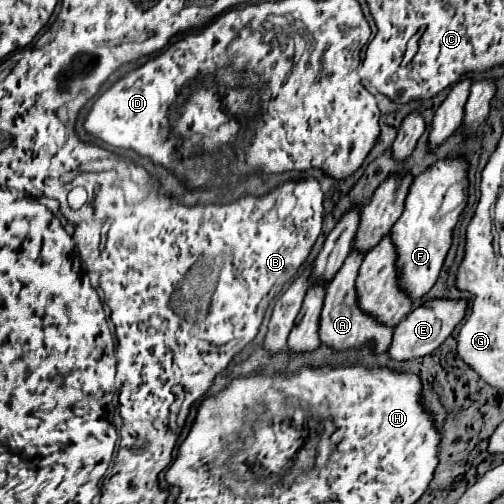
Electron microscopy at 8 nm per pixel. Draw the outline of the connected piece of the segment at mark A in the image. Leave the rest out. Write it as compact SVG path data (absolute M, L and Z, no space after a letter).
M352 248L344 266L338 270L338 274L334 276L334 280L330 282L328 292L326 292L324 308L322 308L322 314L320 314L320 340L328 346L334 346L336 350L362 346L364 342L370 340L370 342L374 342L376 352L382 352L392 342L394 328L392 326L382 326L382 322L378 322L378 318L370 318L370 316L362 314L362 308L358 306L358 296L354 294L354 278L358 278L358 266L362 264L364 256L366 254Z

